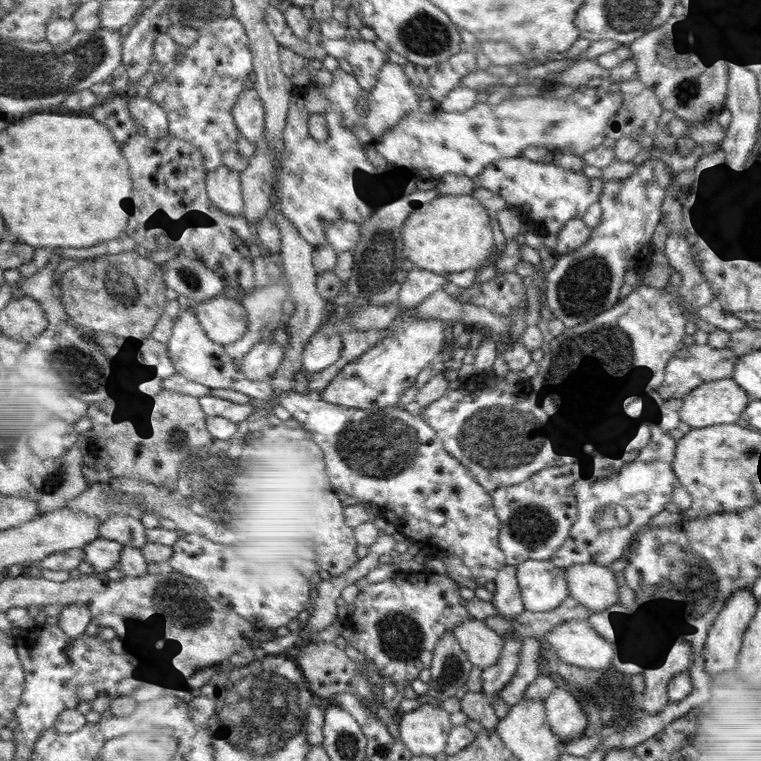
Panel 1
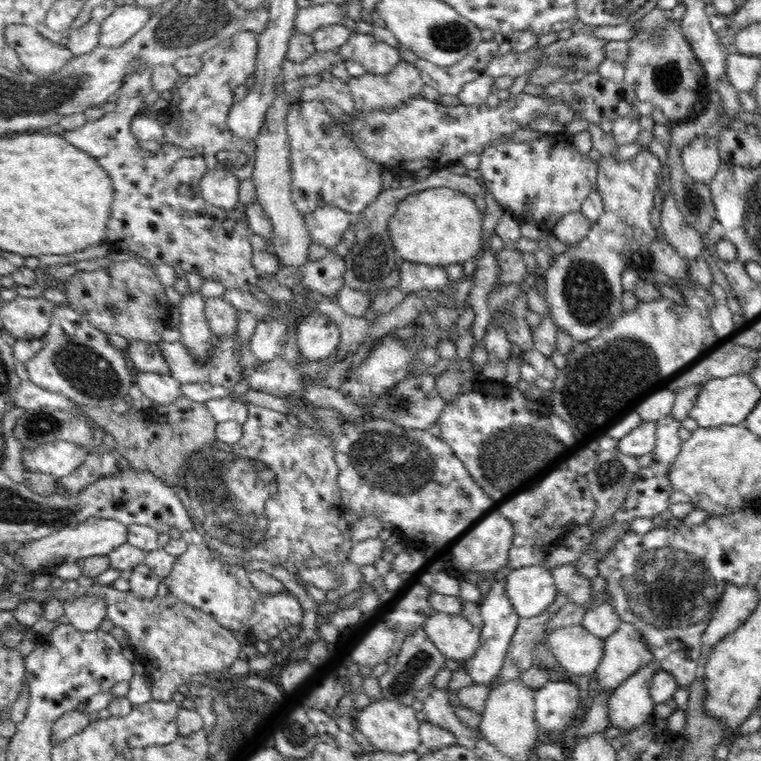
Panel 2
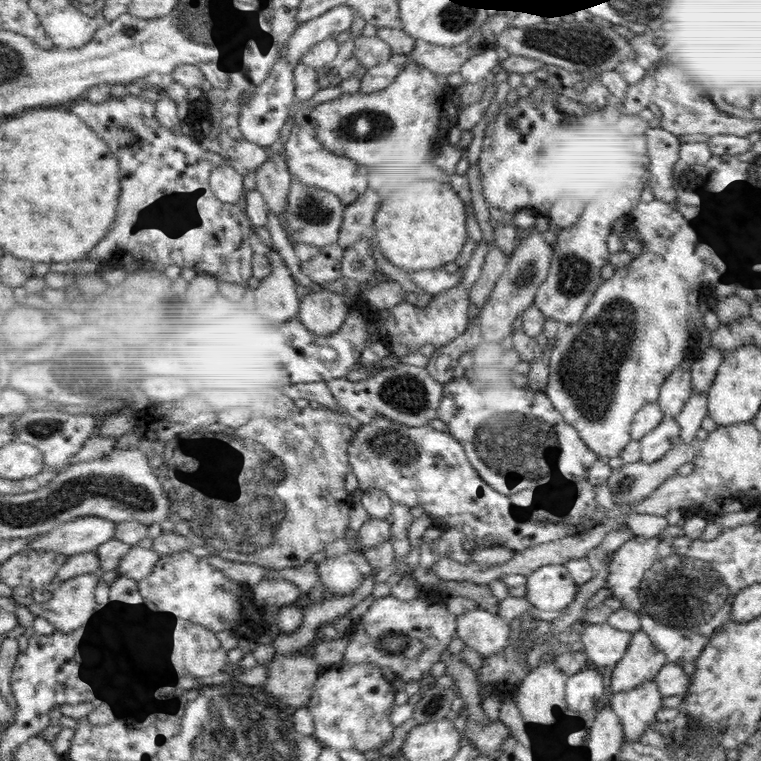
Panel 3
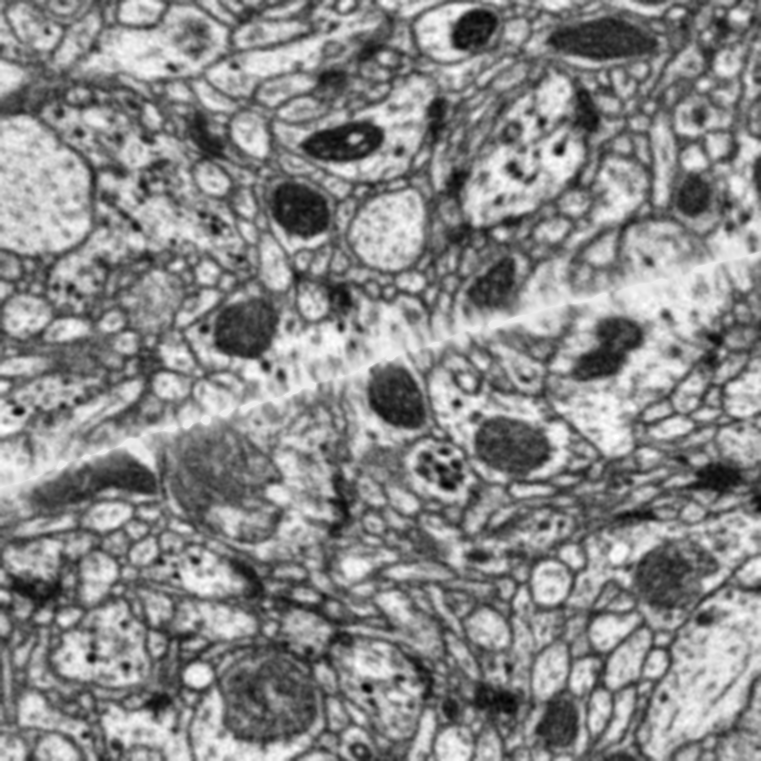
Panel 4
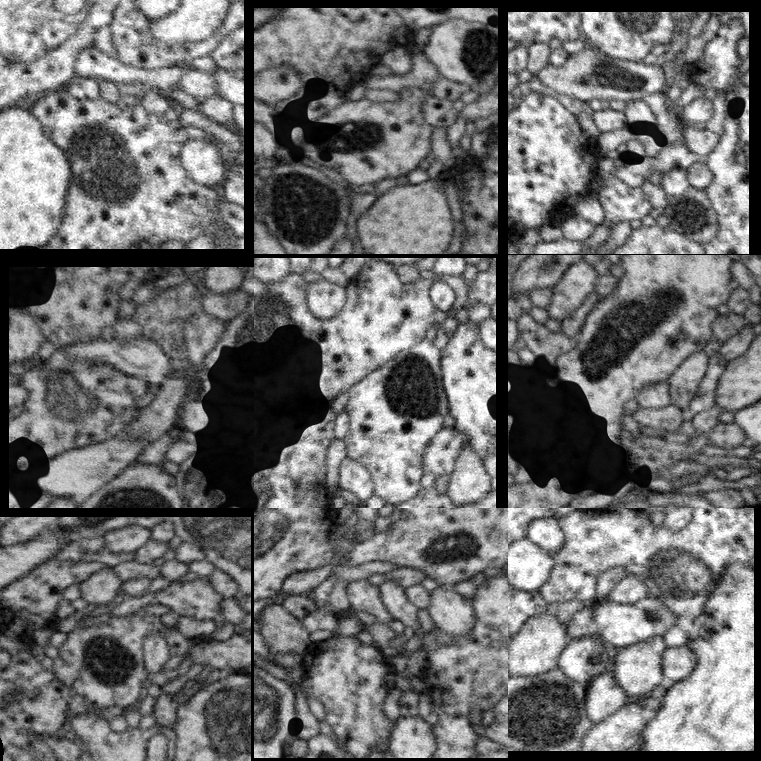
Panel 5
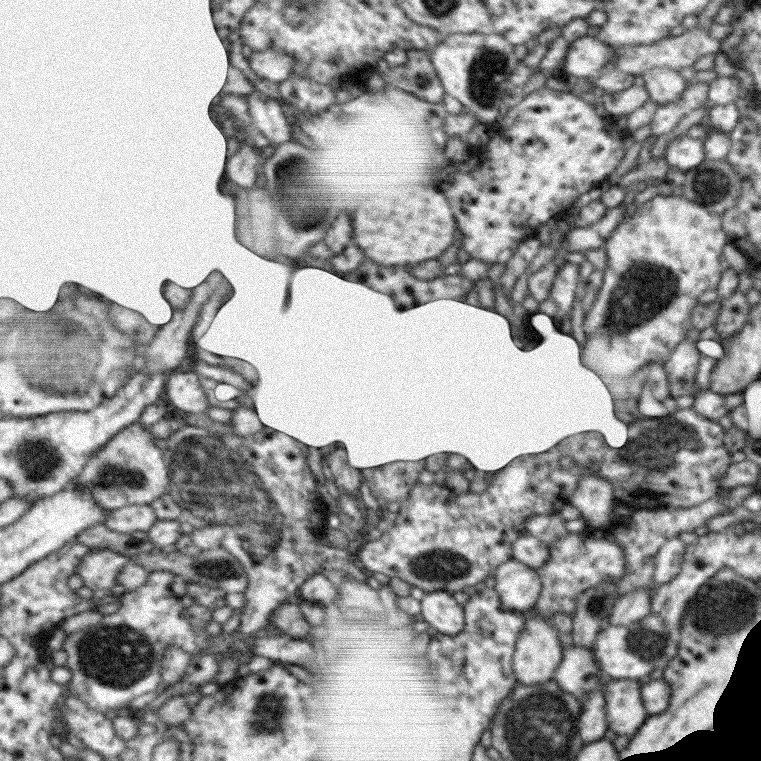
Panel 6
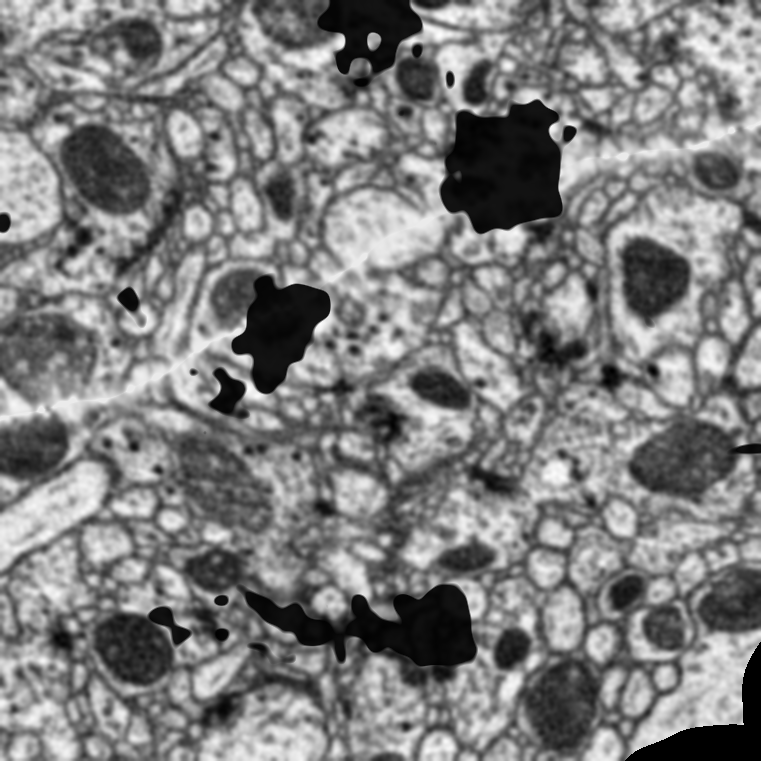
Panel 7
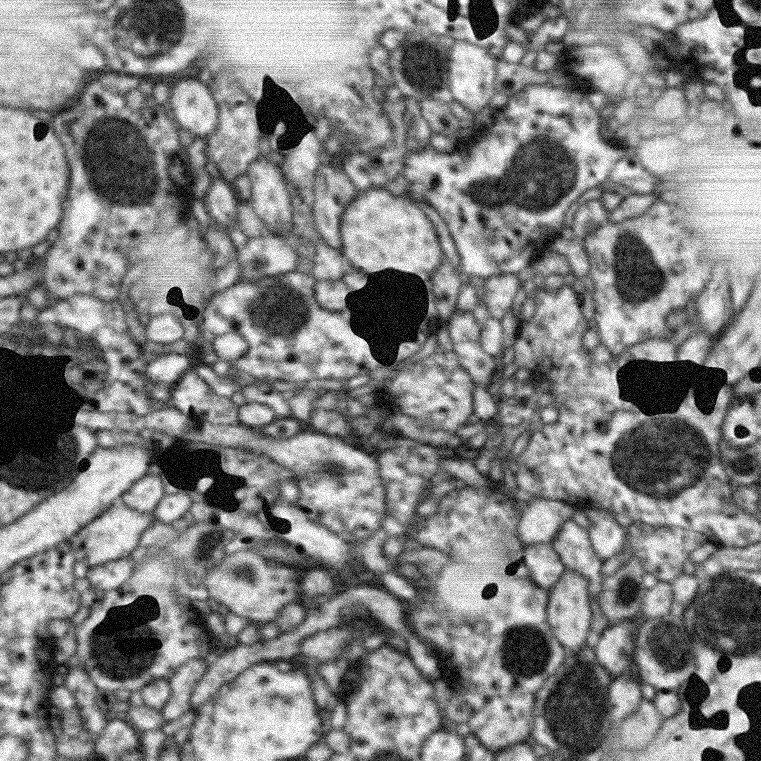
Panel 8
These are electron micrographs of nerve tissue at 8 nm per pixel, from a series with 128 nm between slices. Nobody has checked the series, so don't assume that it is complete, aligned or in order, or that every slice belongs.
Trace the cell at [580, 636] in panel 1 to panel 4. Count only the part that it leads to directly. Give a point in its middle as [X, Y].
[607, 633]

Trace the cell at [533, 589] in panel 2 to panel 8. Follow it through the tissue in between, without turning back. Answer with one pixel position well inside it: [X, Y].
[545, 564]

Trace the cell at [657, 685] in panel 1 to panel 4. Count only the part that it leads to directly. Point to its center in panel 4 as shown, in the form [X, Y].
[624, 703]

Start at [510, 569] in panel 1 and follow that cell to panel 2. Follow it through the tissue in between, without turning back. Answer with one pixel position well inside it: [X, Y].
[502, 622]

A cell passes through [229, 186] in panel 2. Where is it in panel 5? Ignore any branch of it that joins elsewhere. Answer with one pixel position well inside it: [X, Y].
[202, 160]

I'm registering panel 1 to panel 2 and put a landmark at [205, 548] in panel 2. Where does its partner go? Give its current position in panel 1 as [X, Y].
[201, 537]

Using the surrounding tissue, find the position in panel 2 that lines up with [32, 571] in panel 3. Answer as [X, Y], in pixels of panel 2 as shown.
[60, 569]

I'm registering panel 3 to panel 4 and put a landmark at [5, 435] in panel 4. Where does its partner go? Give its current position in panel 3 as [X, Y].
[8, 445]

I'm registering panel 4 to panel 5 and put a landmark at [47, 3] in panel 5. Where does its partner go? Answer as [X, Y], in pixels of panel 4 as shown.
[43, 10]

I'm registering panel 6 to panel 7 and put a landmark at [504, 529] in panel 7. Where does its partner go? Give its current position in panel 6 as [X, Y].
[469, 542]

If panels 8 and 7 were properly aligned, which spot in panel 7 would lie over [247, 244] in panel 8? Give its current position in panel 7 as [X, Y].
[223, 236]

